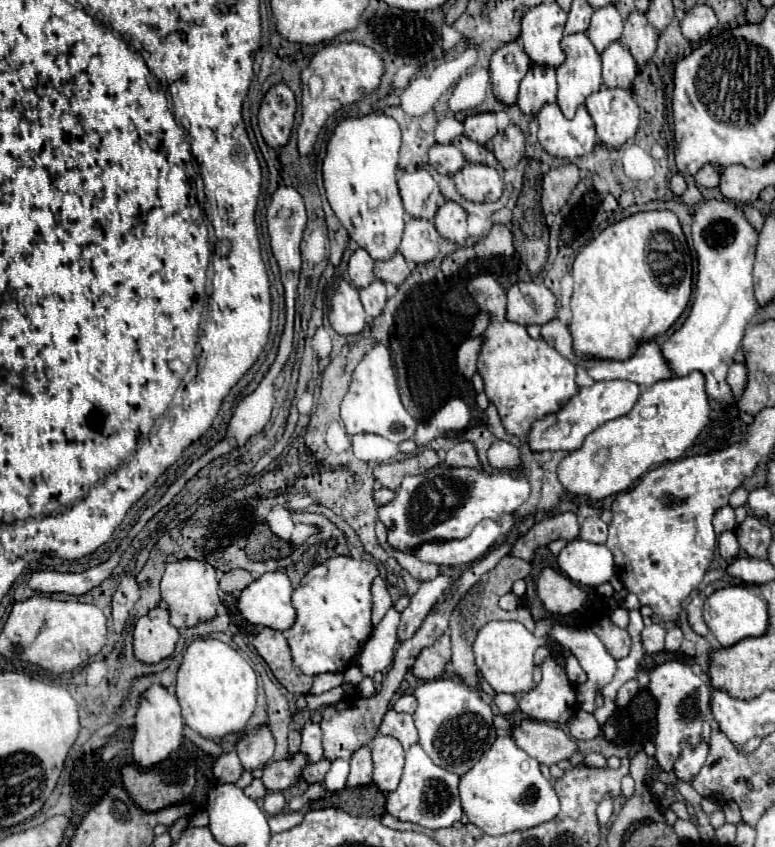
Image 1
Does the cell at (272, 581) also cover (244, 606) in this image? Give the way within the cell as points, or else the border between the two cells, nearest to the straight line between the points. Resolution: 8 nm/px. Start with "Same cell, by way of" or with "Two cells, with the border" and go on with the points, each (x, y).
Same cell, by way of (263, 599)

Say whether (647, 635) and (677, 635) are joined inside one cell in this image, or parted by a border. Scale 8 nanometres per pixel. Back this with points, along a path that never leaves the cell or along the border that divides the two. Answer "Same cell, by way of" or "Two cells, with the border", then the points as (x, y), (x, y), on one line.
Two cells, with the border (665, 650), (664, 643), (666, 638), (667, 626)

